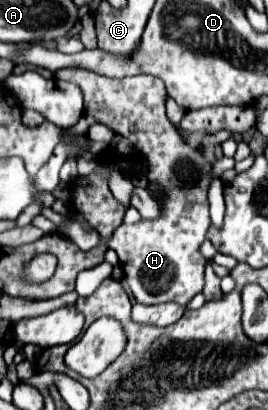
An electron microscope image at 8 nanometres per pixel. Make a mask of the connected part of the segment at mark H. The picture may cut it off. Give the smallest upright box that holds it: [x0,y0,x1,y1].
[56,68,212,306]

